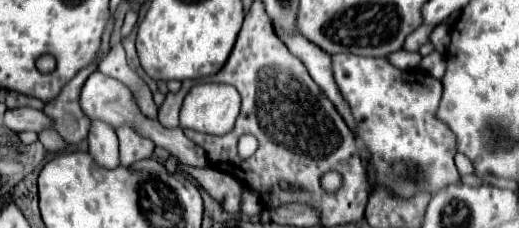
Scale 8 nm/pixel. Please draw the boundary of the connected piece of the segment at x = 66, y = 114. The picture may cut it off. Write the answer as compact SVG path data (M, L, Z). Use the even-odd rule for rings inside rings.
M92 63L90 67L82 69L66 87L64 91L46 105L46 115L54 119L54 129L64 137L64 141L68 143L80 143L82 139L86 139L88 129L90 129L90 119L84 115L84 111L80 109L78 97L80 97L80 89L86 81L86 77L96 69L96 63Z

